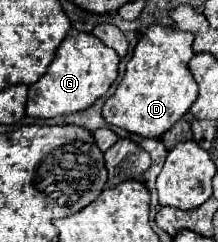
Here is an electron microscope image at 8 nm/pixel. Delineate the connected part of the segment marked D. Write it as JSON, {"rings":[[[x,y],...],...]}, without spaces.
{"rings":[[[151,25],[137,43],[115,95],[103,105],[105,121],[141,137],[157,139],[167,133],[189,111],[199,95],[199,87],[187,67],[189,59],[195,55],[191,45],[193,33]]]}

